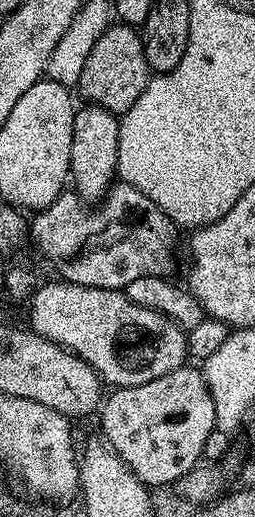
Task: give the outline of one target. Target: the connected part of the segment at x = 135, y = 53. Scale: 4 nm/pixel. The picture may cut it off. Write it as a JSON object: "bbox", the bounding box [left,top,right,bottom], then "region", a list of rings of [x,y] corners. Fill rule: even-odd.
{"bbox":[76,25,152,113],"region":[[[111,25],[88,54],[76,87],[78,91],[82,90],[86,98],[83,100],[87,104],[115,113],[125,113],[132,109],[132,105],[136,105],[140,93],[144,93],[151,78],[152,72],[146,60],[141,34],[130,25]]]}

